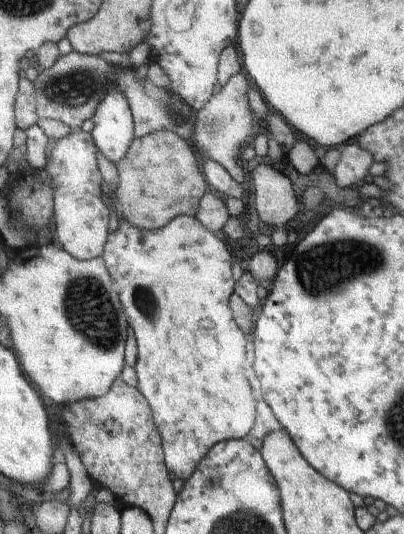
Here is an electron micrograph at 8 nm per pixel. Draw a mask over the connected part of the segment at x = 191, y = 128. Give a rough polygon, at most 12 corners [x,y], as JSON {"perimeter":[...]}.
{"perimeter":[[72,51],[33,82],[39,121],[72,129],[120,91],[137,137],[187,141],[197,111],[135,67]]}

